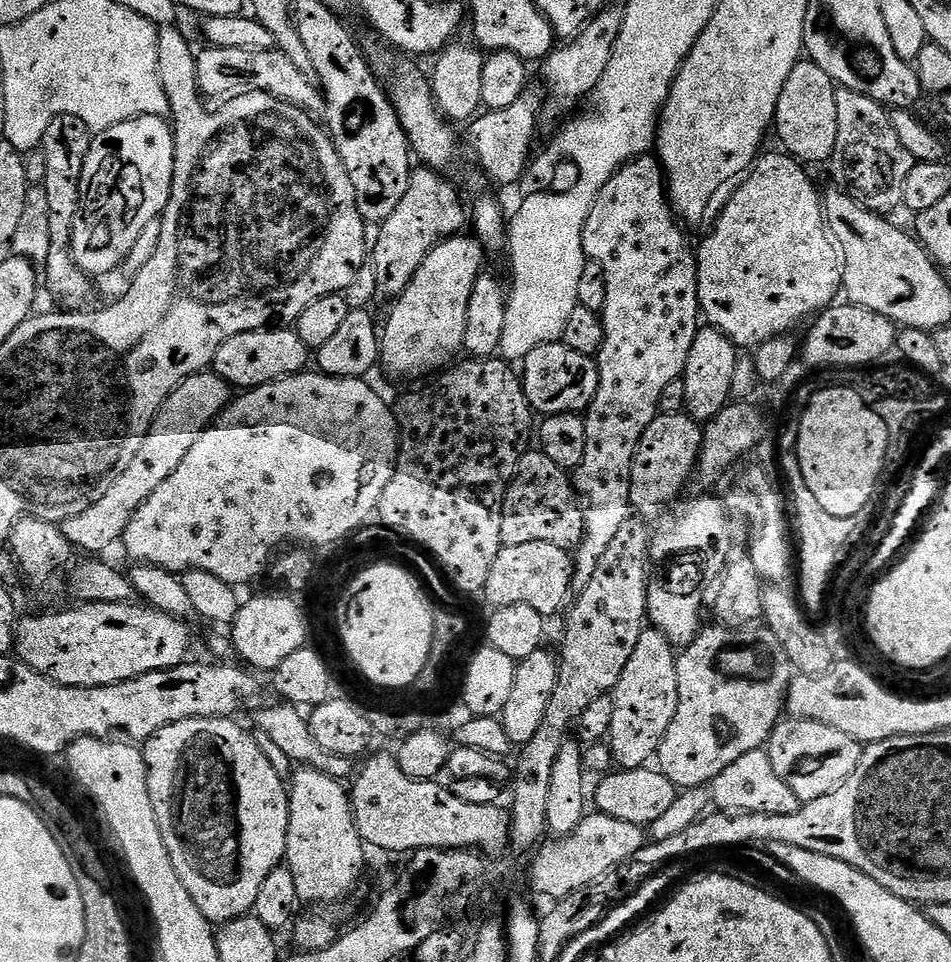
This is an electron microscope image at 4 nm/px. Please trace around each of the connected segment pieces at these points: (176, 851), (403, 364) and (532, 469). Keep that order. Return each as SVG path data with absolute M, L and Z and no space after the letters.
M198 718L174 722L143 741L148 793L162 842L194 898L198 910L213 925L223 926L256 907L258 890L266 877L285 863L288 854L288 794L285 777L274 774L255 735L232 718Z
M457 234L451 240L442 241L426 262L418 266L418 274L414 274L410 286L393 303L396 305L388 321L382 324L380 359L382 368L390 375L404 380L431 377L447 369L461 355L466 306L470 306L470 290L474 290L476 277L481 275L480 263L484 256L486 252L479 240L468 234Z
M542 451L525 452L516 467L516 477L504 495L501 545L550 542L550 546L575 550L579 548L583 537L584 508L569 473L546 458Z

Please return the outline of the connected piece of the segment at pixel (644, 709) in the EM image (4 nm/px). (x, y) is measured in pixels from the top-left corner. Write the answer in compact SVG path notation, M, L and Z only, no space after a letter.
M646 630L626 662L612 696L614 714L606 743L620 768L643 768L660 751L660 743L678 710L677 653L660 632Z

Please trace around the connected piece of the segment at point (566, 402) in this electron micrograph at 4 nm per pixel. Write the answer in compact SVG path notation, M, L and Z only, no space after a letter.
M563 342L543 344L530 350L522 361L522 383L533 413L541 417L567 412L584 414L592 405L594 394L598 394L598 366L593 357L578 354L578 350L570 350Z

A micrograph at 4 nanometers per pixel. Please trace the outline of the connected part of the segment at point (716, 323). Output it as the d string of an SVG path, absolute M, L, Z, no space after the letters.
M765 151L752 165L750 171L743 177L740 189L728 200L728 205L724 208L724 213L720 216L720 221L716 224L716 229L701 242L700 248L696 252L696 273L698 274L698 298L700 299L700 310L703 319L711 327L717 328L719 332L729 336L733 344L740 350L755 350L760 345L770 342L776 336L783 336L791 333L792 327L799 320L807 321L824 311L837 299L836 295L841 295L844 286L844 257L841 256L839 247L832 239L828 222L824 219L824 202L822 192L812 185L812 180L807 176L805 165L801 161L785 154L783 151Z

